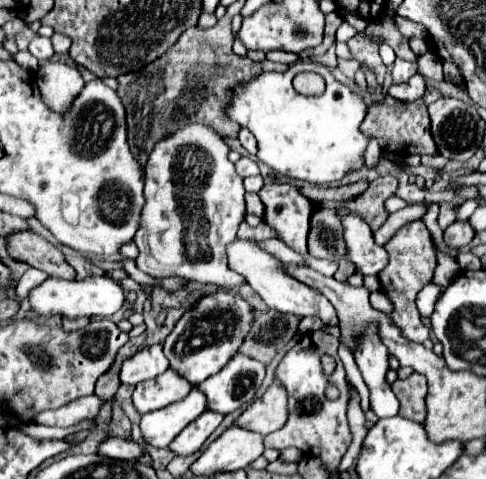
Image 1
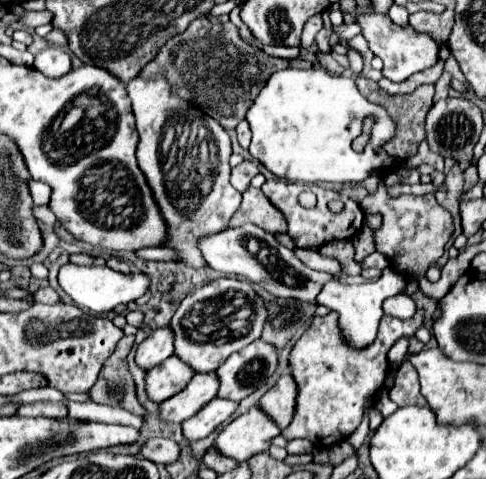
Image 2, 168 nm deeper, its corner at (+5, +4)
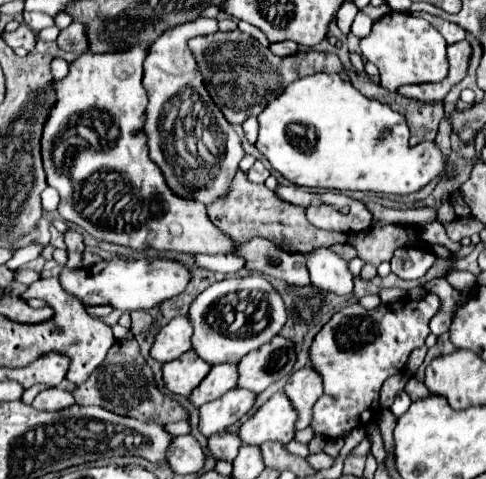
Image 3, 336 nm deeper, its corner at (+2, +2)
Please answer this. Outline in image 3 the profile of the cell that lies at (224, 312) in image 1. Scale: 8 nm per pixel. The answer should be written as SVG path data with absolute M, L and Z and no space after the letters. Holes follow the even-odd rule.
M244 276L224 278L208 286L192 302L188 318L194 328L192 350L214 366L240 362L244 354L274 338L286 322L286 310L282 298L262 276Z

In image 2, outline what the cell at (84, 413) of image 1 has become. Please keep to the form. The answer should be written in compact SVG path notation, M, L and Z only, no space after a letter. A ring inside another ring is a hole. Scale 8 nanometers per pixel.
M31 402L23 404L17 410L19 416L45 416L45 418L65 418L67 416L67 406L63 402Z

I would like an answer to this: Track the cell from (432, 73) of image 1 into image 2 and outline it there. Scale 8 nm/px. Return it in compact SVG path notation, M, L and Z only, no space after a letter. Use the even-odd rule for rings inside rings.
M369 14L357 18L357 24L363 28L363 36L369 44L369 50L383 60L383 76L391 82L403 82L415 72L423 72L437 64L439 44L425 32L415 32L409 24L397 26L387 14Z

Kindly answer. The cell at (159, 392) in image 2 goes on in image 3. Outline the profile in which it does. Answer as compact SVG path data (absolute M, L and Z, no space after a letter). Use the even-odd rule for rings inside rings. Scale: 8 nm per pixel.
M188 350L180 358L166 362L162 366L162 378L166 388L172 394L178 396L188 396L200 382L202 378L210 372L210 364L204 362L196 352Z

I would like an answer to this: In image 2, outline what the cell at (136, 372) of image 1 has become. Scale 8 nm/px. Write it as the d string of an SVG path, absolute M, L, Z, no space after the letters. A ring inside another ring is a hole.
M171 326L153 330L139 346L137 346L137 354L135 360L143 370L149 370L157 364L161 364L163 360L167 360L169 356L173 356L175 346L173 346L173 330Z

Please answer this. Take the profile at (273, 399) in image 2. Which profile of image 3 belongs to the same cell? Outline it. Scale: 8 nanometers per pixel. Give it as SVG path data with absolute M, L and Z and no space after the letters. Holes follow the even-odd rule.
M304 366L302 370L294 372L288 378L284 386L284 394L288 396L288 400L292 402L292 408L298 414L296 430L308 428L312 418L312 406L316 398L320 398L322 394L322 378L310 366Z

